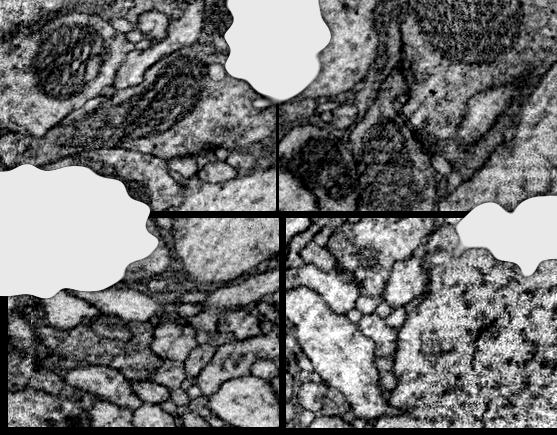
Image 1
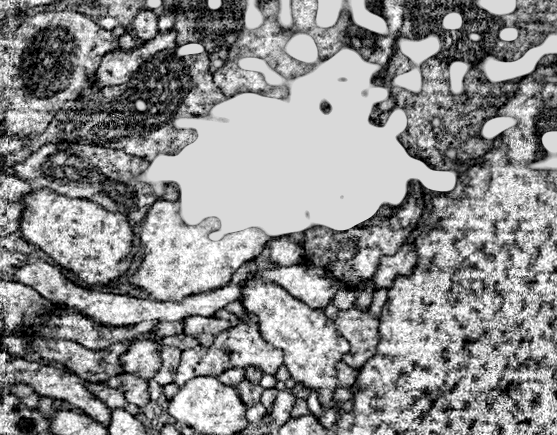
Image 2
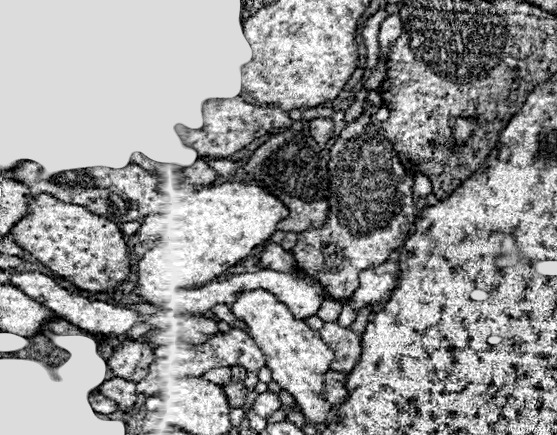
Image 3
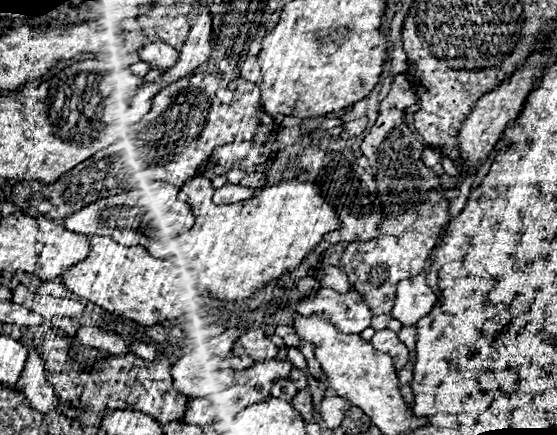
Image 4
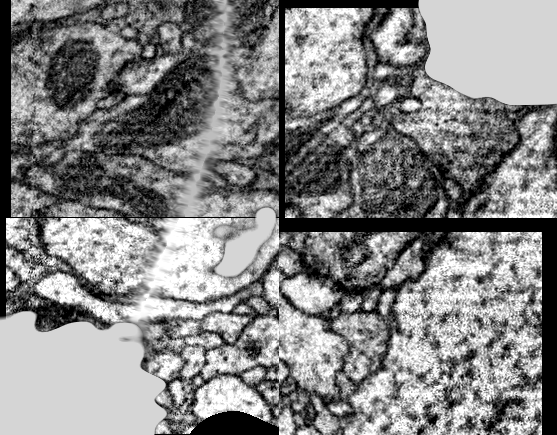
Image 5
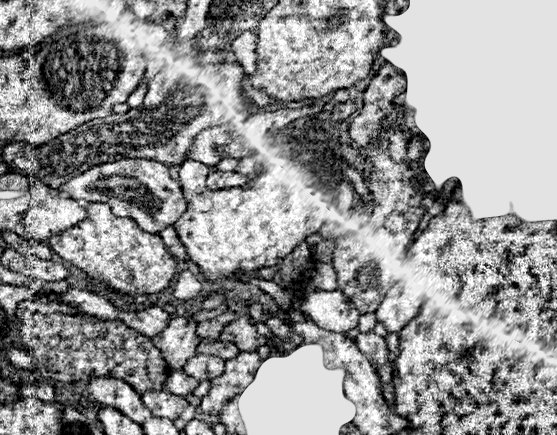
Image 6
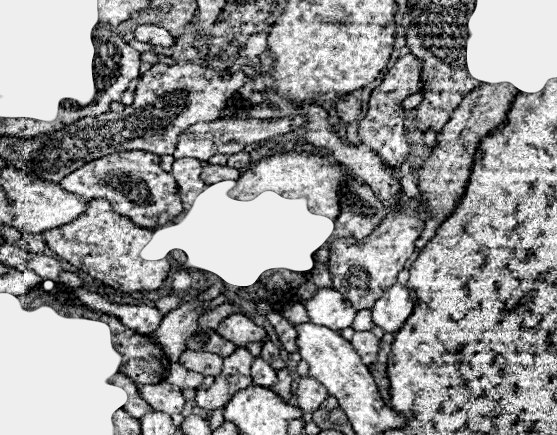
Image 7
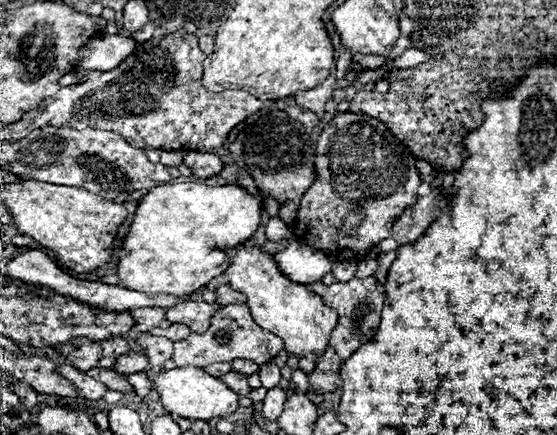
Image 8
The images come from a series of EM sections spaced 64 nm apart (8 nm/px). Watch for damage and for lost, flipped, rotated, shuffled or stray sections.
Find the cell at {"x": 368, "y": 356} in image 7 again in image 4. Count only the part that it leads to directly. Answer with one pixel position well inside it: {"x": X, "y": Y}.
{"x": 386, "y": 342}

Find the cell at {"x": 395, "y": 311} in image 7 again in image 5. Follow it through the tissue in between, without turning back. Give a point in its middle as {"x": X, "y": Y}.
{"x": 409, "y": 266}

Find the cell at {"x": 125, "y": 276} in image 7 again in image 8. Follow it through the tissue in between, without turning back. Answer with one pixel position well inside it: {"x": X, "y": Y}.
{"x": 80, "y": 227}

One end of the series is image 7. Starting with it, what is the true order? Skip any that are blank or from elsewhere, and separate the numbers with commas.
7, 6, 4, 1, 3, 2, 5, 8

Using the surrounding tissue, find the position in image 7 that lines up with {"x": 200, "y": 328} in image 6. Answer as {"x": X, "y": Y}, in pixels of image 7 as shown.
{"x": 194, "y": 323}

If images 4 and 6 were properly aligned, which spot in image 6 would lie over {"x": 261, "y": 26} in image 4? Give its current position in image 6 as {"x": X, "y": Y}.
{"x": 255, "y": 7}

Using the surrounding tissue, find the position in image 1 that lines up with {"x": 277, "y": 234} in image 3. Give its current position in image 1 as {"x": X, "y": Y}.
{"x": 310, "y": 227}

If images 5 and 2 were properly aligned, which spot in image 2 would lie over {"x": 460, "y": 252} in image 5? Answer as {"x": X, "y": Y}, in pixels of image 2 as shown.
{"x": 458, "y": 242}

